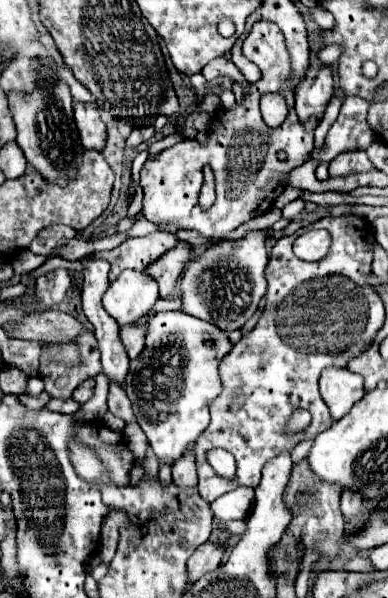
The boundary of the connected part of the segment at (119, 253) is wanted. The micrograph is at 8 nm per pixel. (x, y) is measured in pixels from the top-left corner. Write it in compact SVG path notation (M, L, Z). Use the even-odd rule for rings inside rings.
M152 232L142 238L126 238L120 246L104 252L94 252L92 258L108 260L112 264L108 280L112 282L122 270L146 270L152 262L162 258L168 250L178 246L178 238L168 232Z

